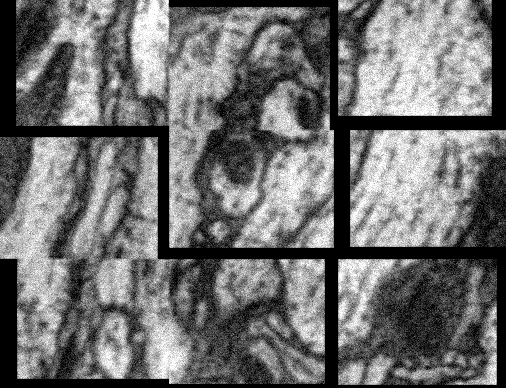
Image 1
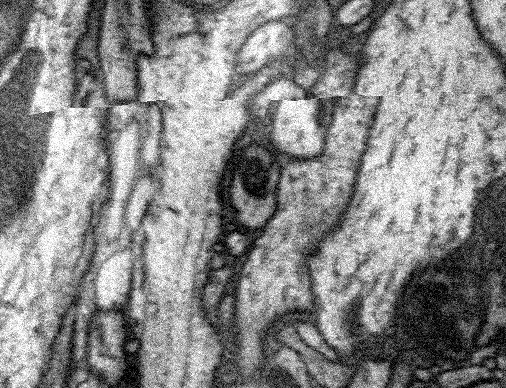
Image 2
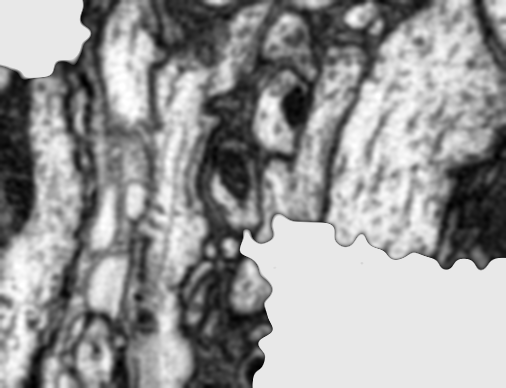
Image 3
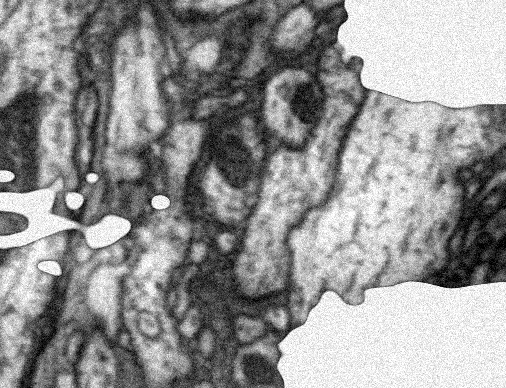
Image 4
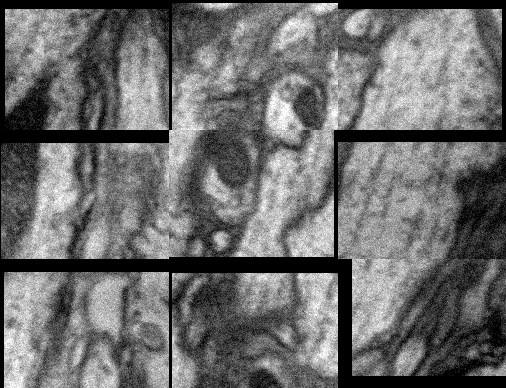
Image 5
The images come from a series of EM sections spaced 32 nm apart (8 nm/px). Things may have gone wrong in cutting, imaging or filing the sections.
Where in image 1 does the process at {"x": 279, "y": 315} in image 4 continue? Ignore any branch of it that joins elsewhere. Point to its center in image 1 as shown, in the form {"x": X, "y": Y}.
{"x": 275, "y": 319}

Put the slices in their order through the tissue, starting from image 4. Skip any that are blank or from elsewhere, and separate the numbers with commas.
4, 5, 3, 1, 2

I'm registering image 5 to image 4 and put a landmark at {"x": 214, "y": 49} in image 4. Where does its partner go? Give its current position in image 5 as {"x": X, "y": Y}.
{"x": 216, "y": 52}

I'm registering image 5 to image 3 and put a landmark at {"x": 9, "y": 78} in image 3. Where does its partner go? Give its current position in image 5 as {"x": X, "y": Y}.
{"x": 32, "y": 80}

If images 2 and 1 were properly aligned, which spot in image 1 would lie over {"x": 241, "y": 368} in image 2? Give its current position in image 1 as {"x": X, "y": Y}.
{"x": 217, "y": 363}

